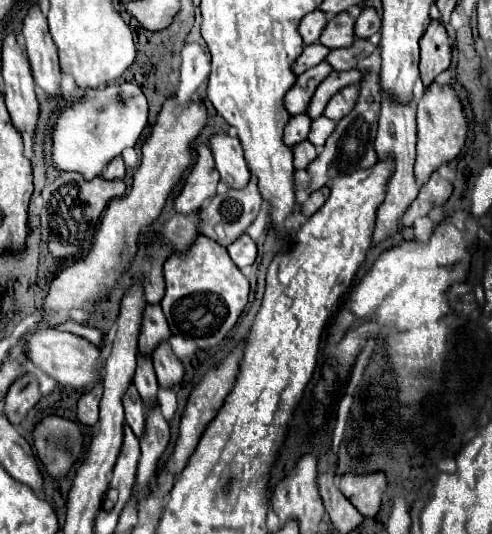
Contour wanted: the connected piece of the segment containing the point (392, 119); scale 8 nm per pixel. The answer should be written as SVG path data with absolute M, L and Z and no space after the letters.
M388 99L382 101L382 113L380 113L380 123L378 123L378 135L376 135L376 153L380 161L392 159L394 161L394 171L386 183L386 197L382 205L376 211L376 225L374 225L374 235L372 243L382 243L388 237L394 237L400 227L400 219L410 207L410 203L416 199L420 187L414 179L414 159L416 159L416 101L408 105L398 105Z

